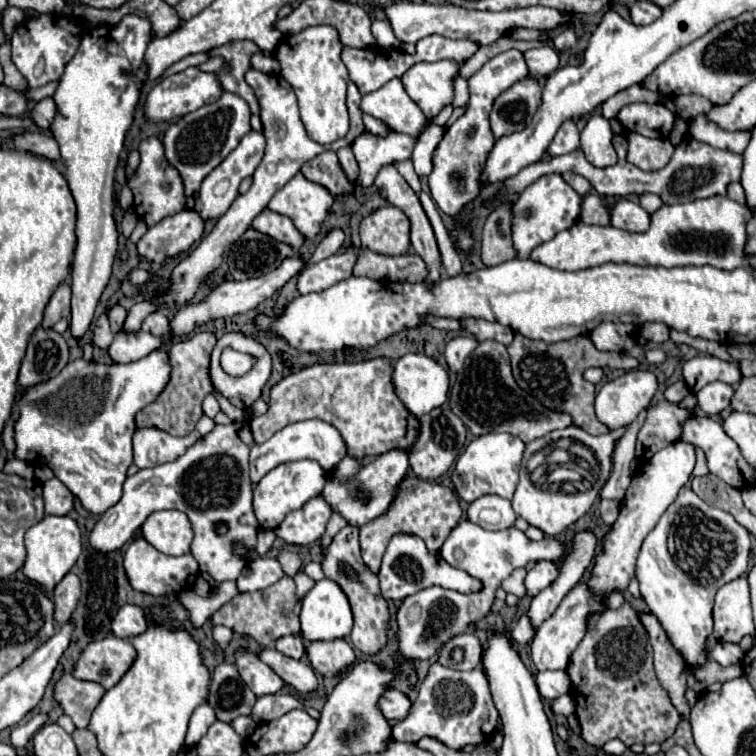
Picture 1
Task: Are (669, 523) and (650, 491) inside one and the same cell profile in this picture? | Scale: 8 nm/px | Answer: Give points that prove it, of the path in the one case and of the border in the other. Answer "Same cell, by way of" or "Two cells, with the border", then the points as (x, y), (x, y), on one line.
Two cells, with the border (635, 576), (635, 563), (646, 536), (656, 527), (668, 506), (676, 501), (680, 490), (685, 485), (690, 484)

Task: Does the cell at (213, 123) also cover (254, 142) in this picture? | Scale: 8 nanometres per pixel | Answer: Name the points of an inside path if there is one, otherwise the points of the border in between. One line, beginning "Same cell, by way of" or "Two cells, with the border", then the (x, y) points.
Two cells, with the border (194, 198), (200, 191), (204, 178), (214, 168), (217, 168), (230, 155), (230, 152), (238, 147), (240, 140), (253, 129)

